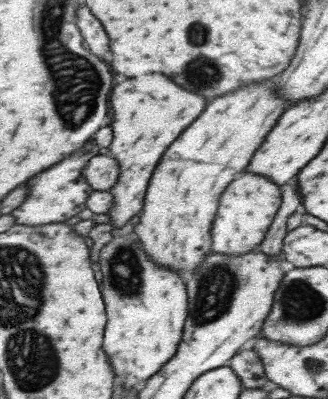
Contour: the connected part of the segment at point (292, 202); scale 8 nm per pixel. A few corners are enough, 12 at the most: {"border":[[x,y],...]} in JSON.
{"border":[[294,180],[280,186],[282,204],[258,246],[270,258],[282,254],[288,216],[300,204]]}

